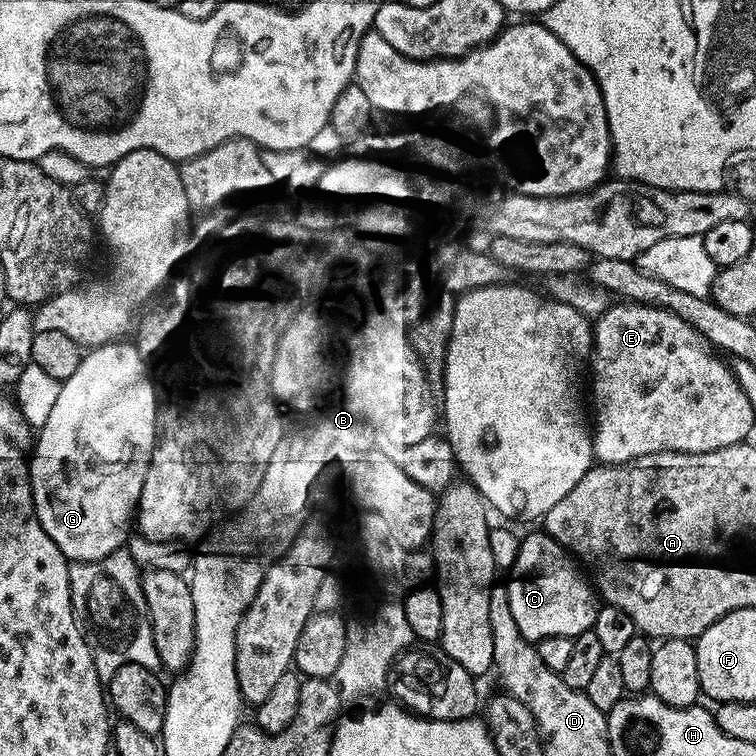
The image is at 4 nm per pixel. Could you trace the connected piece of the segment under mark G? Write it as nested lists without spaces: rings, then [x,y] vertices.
[[[113,342],[111,344],[97,344],[95,348],[85,351],[78,362],[78,370],[70,374],[70,378],[62,381],[58,390],[58,398],[54,398],[54,410],[50,410],[50,418],[46,418],[44,425],[38,429],[34,440],[34,451],[30,456],[28,476],[32,479],[32,501],[38,522],[42,530],[62,550],[62,554],[70,562],[93,563],[104,559],[119,548],[125,547],[134,524],[136,506],[140,502],[142,486],[146,482],[146,470],[152,461],[152,451],[156,448],[156,386],[154,377],[148,367],[148,362],[142,358],[132,342]]]

